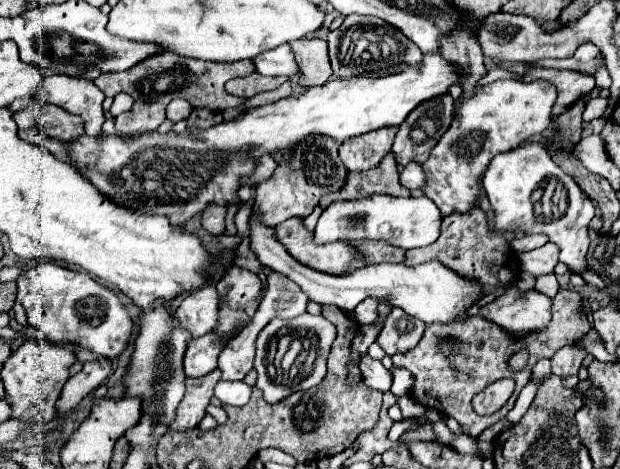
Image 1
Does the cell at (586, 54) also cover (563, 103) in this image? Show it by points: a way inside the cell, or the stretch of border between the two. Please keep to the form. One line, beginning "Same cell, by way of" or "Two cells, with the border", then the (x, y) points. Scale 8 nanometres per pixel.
Two cells, with the border (534, 65), (542, 68), (578, 71), (583, 75), (590, 75), (591, 77), (594, 77)

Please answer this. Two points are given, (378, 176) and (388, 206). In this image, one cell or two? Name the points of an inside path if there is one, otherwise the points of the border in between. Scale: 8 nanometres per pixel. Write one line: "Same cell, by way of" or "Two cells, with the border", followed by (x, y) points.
Two cells, with the border (322, 210), (336, 202), (356, 201), (371, 198), (373, 195), (378, 194), (402, 198), (410, 196)

